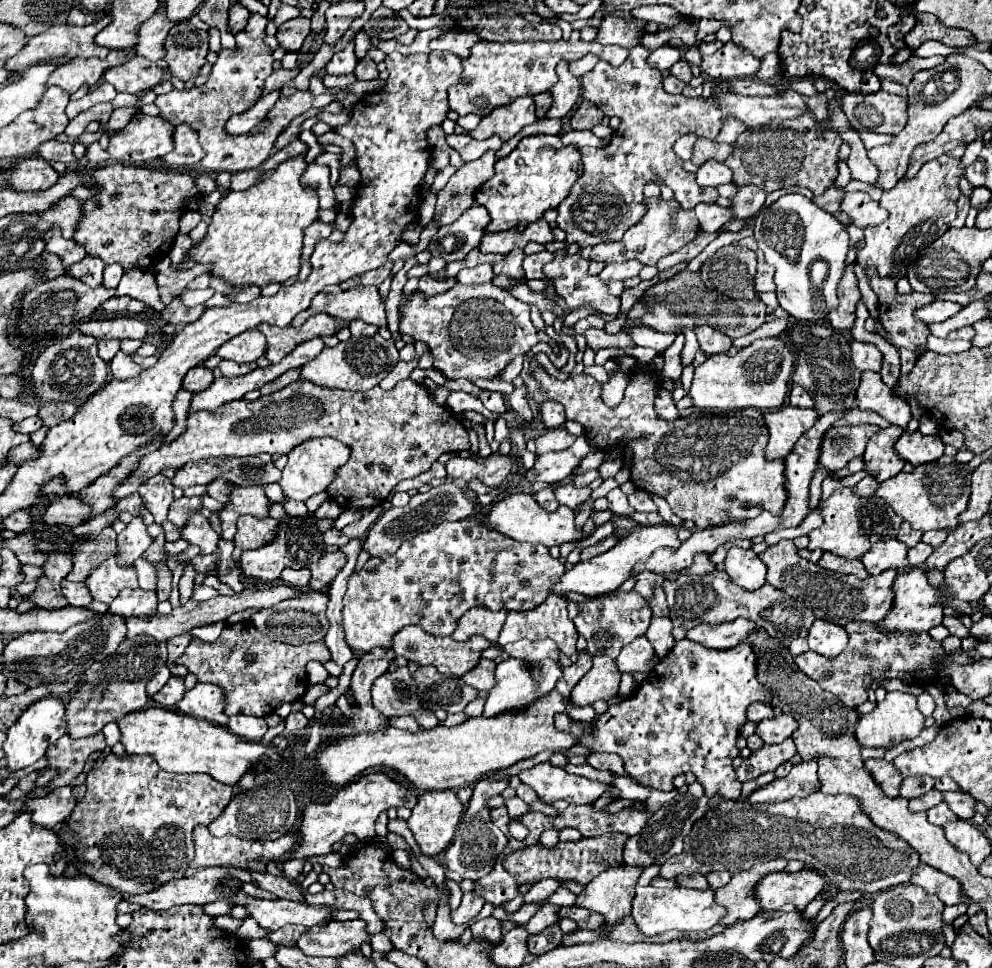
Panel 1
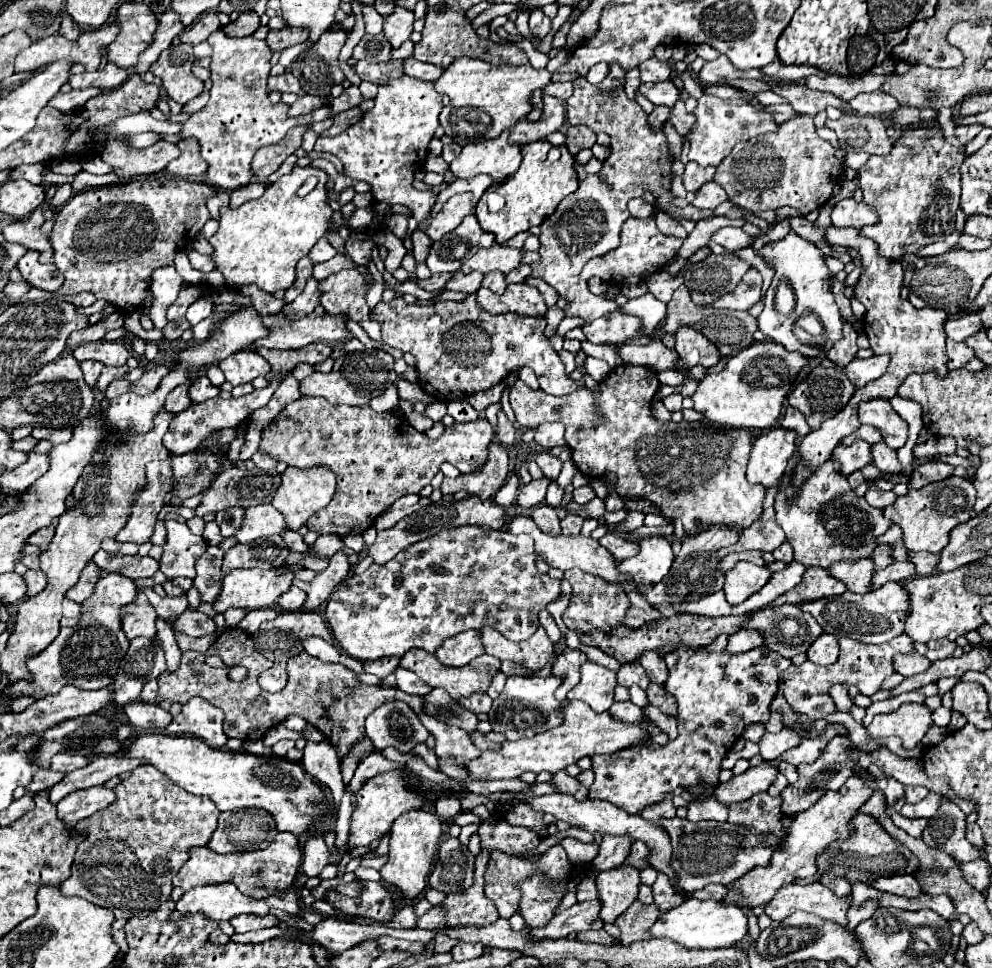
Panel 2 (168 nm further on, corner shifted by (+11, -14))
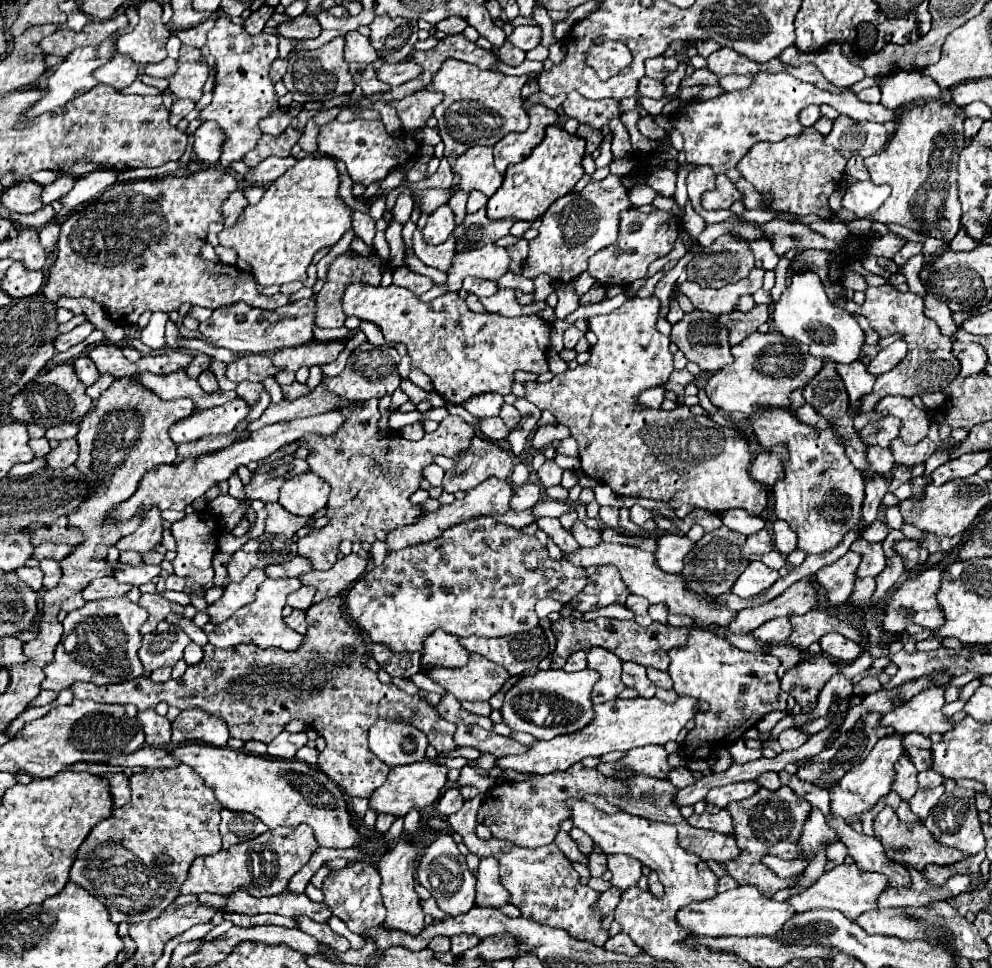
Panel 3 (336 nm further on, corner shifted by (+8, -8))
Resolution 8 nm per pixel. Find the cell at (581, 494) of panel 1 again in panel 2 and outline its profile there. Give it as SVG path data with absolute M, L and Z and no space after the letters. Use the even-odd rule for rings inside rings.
M568 513L568 515L560 521L560 525L562 525L562 533L564 533L564 535L578 535L582 523L584 523L584 517Z

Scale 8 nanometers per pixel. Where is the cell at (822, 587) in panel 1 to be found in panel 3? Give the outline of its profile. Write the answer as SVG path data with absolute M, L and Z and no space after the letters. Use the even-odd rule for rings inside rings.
M929 567L927 571L923 571L919 577L915 577L913 581L905 581L891 597L889 597L889 605L885 609L885 617L883 617L883 627L885 631L891 633L901 633L905 631L905 627L909 623L917 623L921 627L927 629L939 629L943 625L943 613L941 613L941 605L937 605L937 589L941 587L941 577L943 577L943 567Z

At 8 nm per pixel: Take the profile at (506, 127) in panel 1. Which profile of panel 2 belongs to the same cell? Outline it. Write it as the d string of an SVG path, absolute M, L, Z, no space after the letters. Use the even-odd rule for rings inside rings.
M502 131L502 135L498 139L488 139L488 141L478 141L478 143L464 145L460 157L456 157L450 163L450 171L456 177L462 177L462 179L474 177L478 173L488 173L488 175L494 177L494 183L502 183L508 175L512 175L520 167L520 159L522 159L520 145L518 143L510 143L508 135L510 135L510 131Z

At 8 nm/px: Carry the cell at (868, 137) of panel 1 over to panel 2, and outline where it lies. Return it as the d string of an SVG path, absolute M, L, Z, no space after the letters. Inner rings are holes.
M918 129L912 133L906 133L902 139L898 139L890 151L890 155L884 157L870 157L870 161L860 169L860 189L864 193L864 203L874 207L880 221L874 227L864 227L860 231L862 237L870 237L878 243L878 255L884 255L892 263L902 263L902 257L906 253L918 253L922 247L942 241L946 235L954 231L954 213L960 205L960 165L964 157L950 159L952 153L962 153L962 149L950 145L944 141L942 131L936 129Z

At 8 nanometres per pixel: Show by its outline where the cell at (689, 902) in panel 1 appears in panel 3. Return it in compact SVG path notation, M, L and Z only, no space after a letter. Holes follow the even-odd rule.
M739 885L731 891L719 893L709 901L691 903L677 913L677 919L683 927L687 927L693 935L709 935L709 937L747 937L747 935L777 935L783 925L795 915L787 901L775 901L773 897L763 895L755 885Z

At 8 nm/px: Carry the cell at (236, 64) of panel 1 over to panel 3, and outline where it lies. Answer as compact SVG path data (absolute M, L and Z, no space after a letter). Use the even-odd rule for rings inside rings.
M219 17L215 27L207 35L207 47L211 55L217 59L217 75L215 75L215 93L211 105L207 105L199 119L217 121L225 133L225 147L221 155L221 165L229 167L233 161L241 161L247 151L255 147L259 137L263 135L257 123L269 113L277 111L277 93L269 79L271 63L277 55L277 37L269 33L249 35L241 25L235 25L229 17Z

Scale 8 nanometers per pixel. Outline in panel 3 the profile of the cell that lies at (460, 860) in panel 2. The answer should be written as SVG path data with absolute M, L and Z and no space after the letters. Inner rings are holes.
M439 835L431 845L427 845L417 867L417 881L433 895L439 909L451 917L465 915L475 907L475 875L467 869L465 855L459 853L457 843L449 835Z

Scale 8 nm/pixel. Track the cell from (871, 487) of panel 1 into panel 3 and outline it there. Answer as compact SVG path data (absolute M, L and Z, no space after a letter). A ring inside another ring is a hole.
M898 467L897 469L898 470L896 470L895 472L895 477L893 478L891 484L888 487L888 490L890 492L893 492L899 486L908 482L912 478L911 473L908 473L911 472L911 470L907 469L906 467Z

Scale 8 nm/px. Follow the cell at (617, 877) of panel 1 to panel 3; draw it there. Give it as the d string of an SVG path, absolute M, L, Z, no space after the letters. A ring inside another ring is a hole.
M607 855L607 865L609 871L613 873L611 885L619 887L619 889L629 889L633 885L637 885L637 881L641 879L641 861L633 859L633 857L617 857L617 855Z

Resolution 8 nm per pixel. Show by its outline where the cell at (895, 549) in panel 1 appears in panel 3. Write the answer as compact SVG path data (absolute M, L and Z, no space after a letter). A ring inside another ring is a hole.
M847 551L845 557L837 559L835 563L815 573L815 583L827 591L827 603L831 607L839 607L849 599L853 591L855 571L857 571L859 561L861 557L855 551Z

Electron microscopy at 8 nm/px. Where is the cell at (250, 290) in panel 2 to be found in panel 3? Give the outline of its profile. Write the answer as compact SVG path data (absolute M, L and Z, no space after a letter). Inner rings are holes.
M209 167L209 169L203 169L199 173L193 173L193 175L185 175L185 177L163 177L163 179L145 179L145 181L125 181L125 183L115 183L111 185L95 203L87 203L81 211L77 213L71 213L67 221L61 223L61 233L59 233L59 241L57 241L57 259L45 279L45 285L41 287L41 293L47 301L51 303L57 303L57 299L61 297L87 297L87 299L93 299L97 301L109 319L113 319L117 325L121 327L127 327L127 325L135 325L139 315L145 313L145 311L165 311L165 313L171 313L171 311L177 311L183 303L193 303L193 305L199 305L199 307L209 307L209 309L219 309L219 307L229 307L229 305L235 305L235 303L247 303L251 307L257 307L257 309L277 309L277 307L283 307L289 297L283 295L283 293L275 293L275 297L267 297L263 293L257 291L257 283L253 279L251 273L243 273L241 269L237 267L231 267L231 265L223 265L223 263L215 263L215 261L207 261L201 257L201 247L207 243L207 227L209 223L221 223L223 221L223 213L221 213L221 205L227 201L227 197L239 189L239 183L235 179L233 173L221 169L221 167Z

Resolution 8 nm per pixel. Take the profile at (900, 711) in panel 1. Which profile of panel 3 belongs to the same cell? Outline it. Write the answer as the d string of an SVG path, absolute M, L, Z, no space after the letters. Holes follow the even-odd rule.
M929 687L911 697L905 705L883 715L881 723L891 725L897 733L947 733L953 729L953 721L943 715L945 689Z

